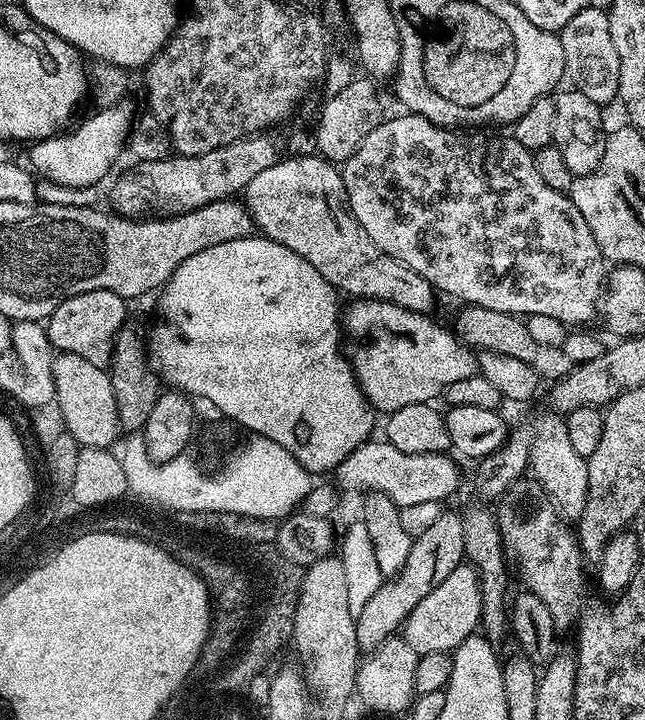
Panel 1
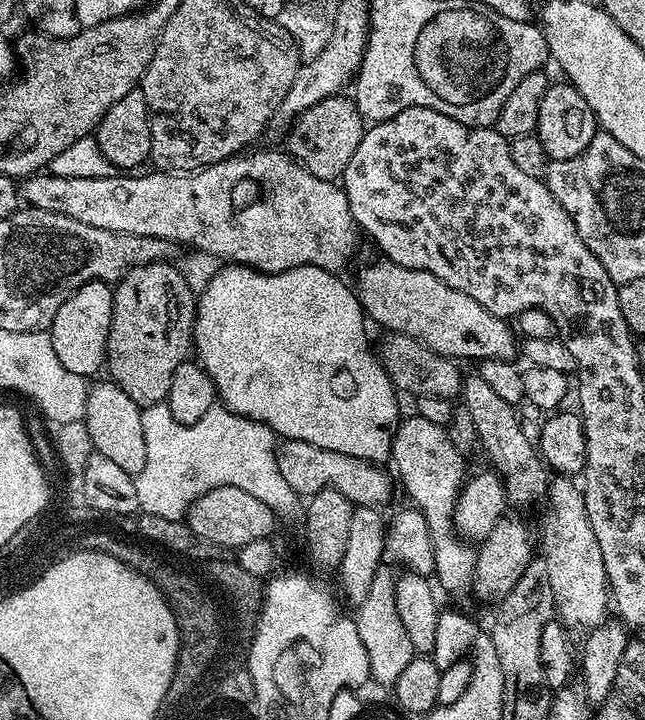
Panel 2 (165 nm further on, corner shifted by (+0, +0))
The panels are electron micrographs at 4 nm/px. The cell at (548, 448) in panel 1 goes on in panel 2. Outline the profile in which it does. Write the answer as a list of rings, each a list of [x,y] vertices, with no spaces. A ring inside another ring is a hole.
[[[557,475],[549,483],[547,504],[544,537],[541,540],[539,537],[538,544],[544,547],[542,559],[546,566],[546,578],[550,582],[555,615],[570,630],[597,628],[609,615],[610,593],[602,550],[598,550],[598,538],[594,538],[590,518],[586,518],[581,485],[575,479]]]

